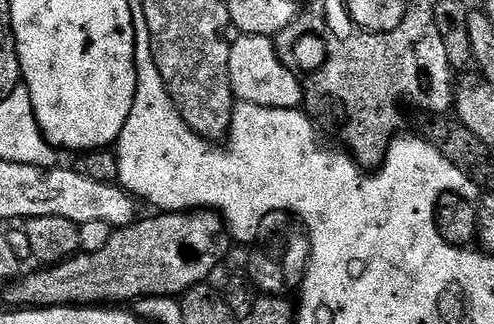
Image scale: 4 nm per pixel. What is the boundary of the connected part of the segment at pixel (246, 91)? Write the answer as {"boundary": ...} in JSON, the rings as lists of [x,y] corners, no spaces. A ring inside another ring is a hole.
{"boundary":[[[239,35],[237,39],[230,45],[228,62],[235,97],[241,102],[252,102],[269,108],[298,108],[304,100],[303,81],[300,78],[298,81],[299,73],[282,61],[275,41],[268,36]]]}

